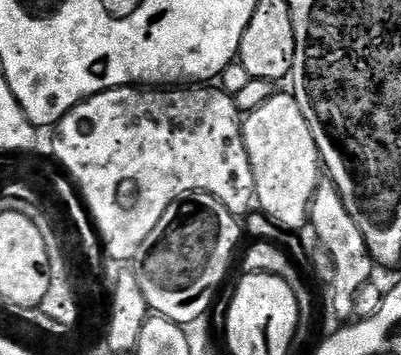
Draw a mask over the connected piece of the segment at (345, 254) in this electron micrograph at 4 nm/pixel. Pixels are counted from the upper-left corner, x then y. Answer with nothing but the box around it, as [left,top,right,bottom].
[309,178,375,315]

